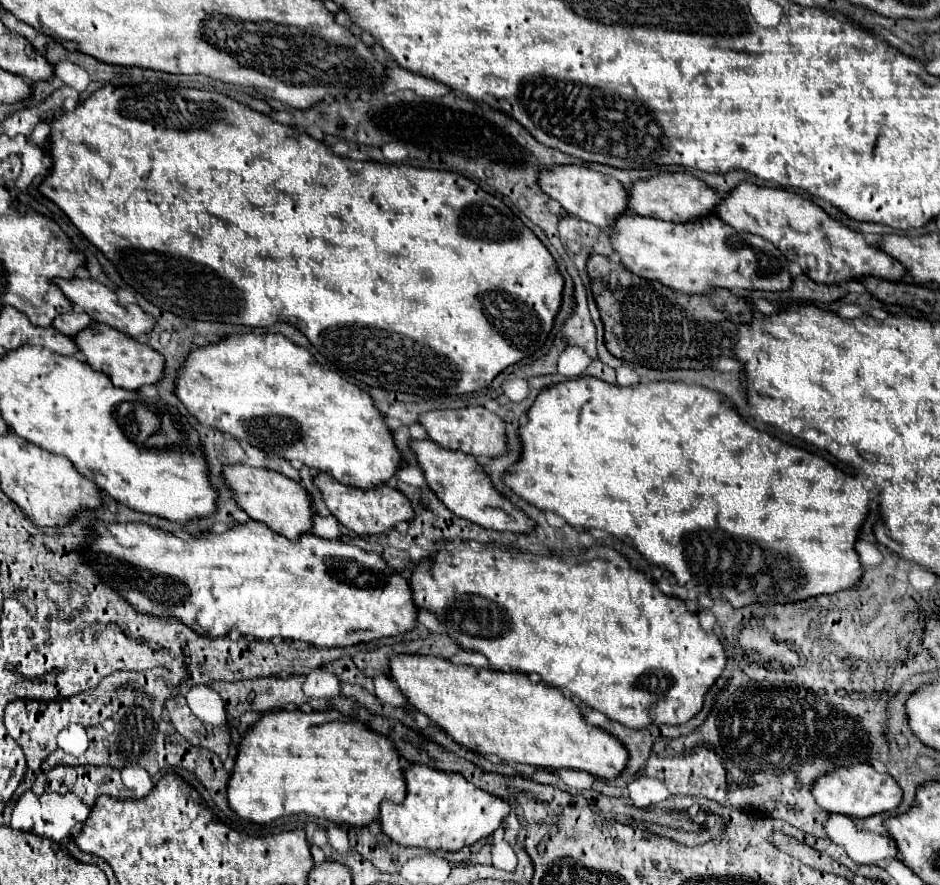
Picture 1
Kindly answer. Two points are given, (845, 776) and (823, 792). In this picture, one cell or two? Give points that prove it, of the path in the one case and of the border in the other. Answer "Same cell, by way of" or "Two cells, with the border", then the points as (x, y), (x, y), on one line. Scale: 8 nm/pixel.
Same cell, by way of (836, 774)

